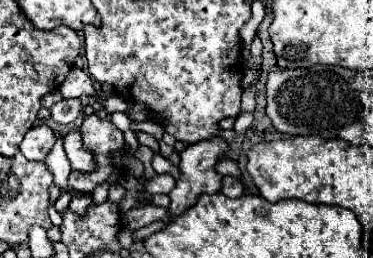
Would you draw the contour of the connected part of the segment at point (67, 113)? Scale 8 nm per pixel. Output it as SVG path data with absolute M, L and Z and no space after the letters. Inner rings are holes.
M72 98L72 100L60 100L58 104L54 104L52 108L52 118L58 122L58 124L70 124L78 118L80 110L82 110L82 104L78 98Z

